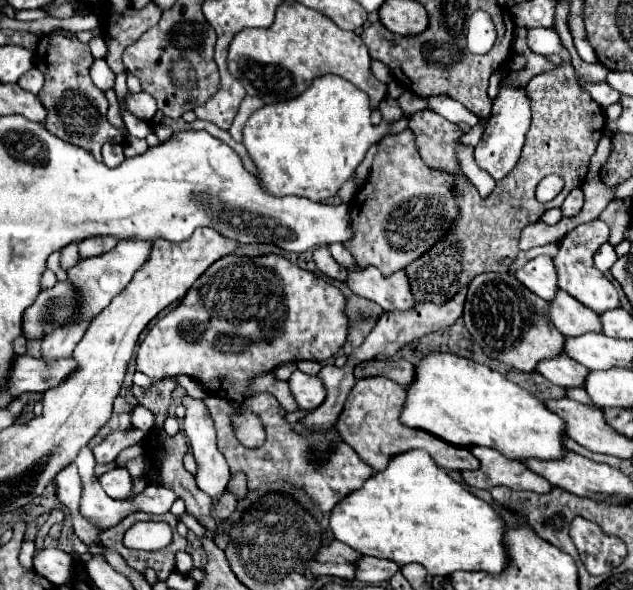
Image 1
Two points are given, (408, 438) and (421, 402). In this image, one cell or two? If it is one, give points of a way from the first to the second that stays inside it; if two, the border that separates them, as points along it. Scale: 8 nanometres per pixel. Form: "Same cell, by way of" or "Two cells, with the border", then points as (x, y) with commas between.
Two cells, with the border (406, 389), (406, 398), (399, 418), (401, 424), (409, 428), (430, 432), (441, 438), (441, 440), (445, 440), (446, 443), (468, 448)

